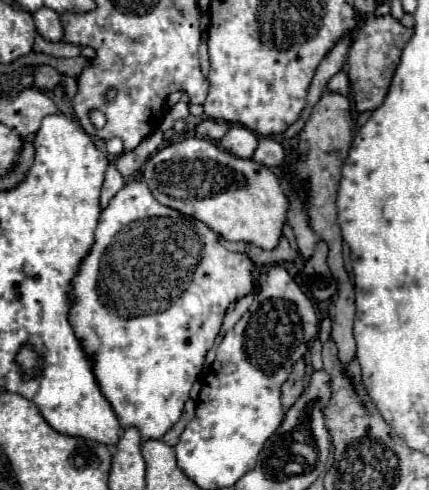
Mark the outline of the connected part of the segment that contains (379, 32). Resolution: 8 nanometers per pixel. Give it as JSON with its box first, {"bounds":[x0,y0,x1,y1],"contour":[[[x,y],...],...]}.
{"bounds":[343,14,413,112],"contour":[[[373,14],[361,22],[357,36],[355,36],[355,40],[349,48],[349,54],[345,58],[345,64],[343,64],[343,72],[349,76],[349,82],[351,82],[357,112],[375,110],[381,106],[381,102],[389,90],[391,78],[399,66],[401,52],[411,36],[413,36],[413,32],[409,28],[401,26],[401,22],[389,14],[387,16]]]}

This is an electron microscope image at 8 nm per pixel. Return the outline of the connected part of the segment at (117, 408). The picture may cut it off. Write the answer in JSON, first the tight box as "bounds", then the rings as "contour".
{"bounds":[69,180,257,440],"contour":[[[131,180],[131,182],[125,184],[125,188],[121,188],[121,192],[117,192],[117,196],[113,196],[113,200],[101,212],[101,218],[97,222],[95,242],[93,242],[91,250],[85,254],[85,258],[81,260],[79,270],[71,280],[69,320],[73,324],[75,336],[81,342],[85,354],[93,362],[93,374],[97,378],[97,384],[99,384],[103,396],[109,400],[109,404],[111,404],[113,412],[117,414],[121,426],[127,426],[127,428],[135,426],[141,432],[143,440],[161,438],[169,428],[173,428],[173,424],[179,420],[179,416],[183,412],[183,404],[189,400],[189,390],[191,390],[193,382],[199,378],[205,354],[207,354],[209,346],[213,344],[213,340],[215,340],[215,336],[217,336],[217,332],[221,328],[221,322],[223,322],[223,316],[227,312],[227,306],[233,300],[239,300],[241,296],[245,296],[245,294],[249,294],[253,290],[253,284],[255,284],[253,270],[255,268],[257,266],[249,260],[249,256],[239,254],[239,252],[229,252],[219,242],[219,234],[213,232],[209,226],[205,226],[203,222],[199,222],[199,220],[195,220],[191,216],[185,216],[185,214],[181,214],[181,212],[177,212],[177,210],[173,210],[169,206],[159,204],[151,196],[149,188],[143,182]]]}

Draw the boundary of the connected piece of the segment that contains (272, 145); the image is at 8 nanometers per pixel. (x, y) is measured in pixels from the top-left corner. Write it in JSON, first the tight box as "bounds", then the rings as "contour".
{"bounds":[253,136,285,166],"contour":[[[261,136],[259,138],[259,144],[257,144],[257,152],[253,154],[253,160],[263,164],[263,166],[281,166],[283,160],[285,160],[285,154],[283,154],[283,146],[273,140],[273,138],[265,138]]]}

